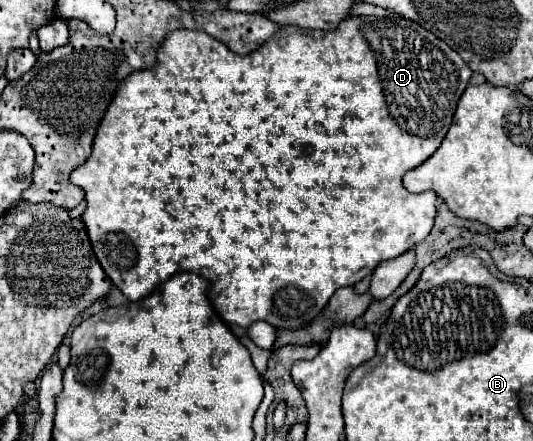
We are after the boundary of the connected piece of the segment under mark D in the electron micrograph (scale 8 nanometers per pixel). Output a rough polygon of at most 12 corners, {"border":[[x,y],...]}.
{"border":[[172,31],[70,175],[130,299],[300,329],[428,237],[472,77]]}

